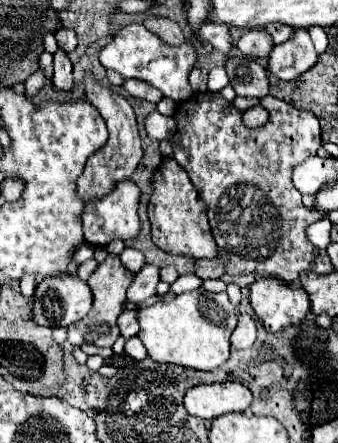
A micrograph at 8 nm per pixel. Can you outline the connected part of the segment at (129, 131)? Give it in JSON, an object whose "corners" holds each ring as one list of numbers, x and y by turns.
{"corners":[[94,73,84,75,84,91,86,91,86,99,100,111,100,115,104,117,106,127,108,127,108,143,104,147,100,147,100,151,90,155,88,163,84,165,82,175,78,177,80,197,84,201,90,201,90,199,106,195,118,181,128,179,132,175,132,171,136,169,136,165,142,159,142,145,140,145,136,115,134,115,132,105,128,103,126,97,122,97,118,93,112,93,108,87,104,87,94,77]]}

